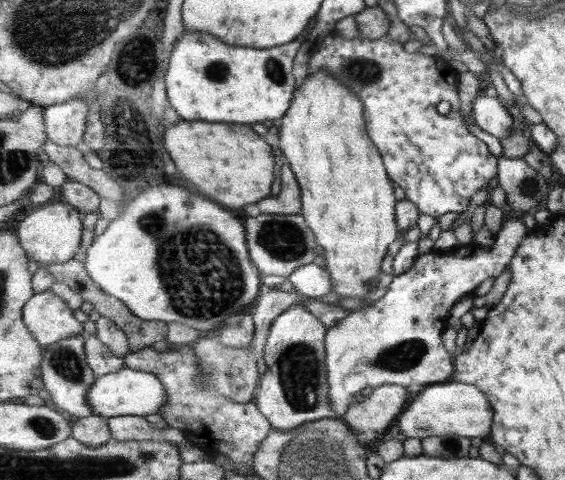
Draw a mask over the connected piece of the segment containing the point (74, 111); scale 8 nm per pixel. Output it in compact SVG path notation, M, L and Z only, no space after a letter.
M71 99L69 103L46 107L43 118L48 139L59 147L81 148L87 114L89 107L83 99Z

